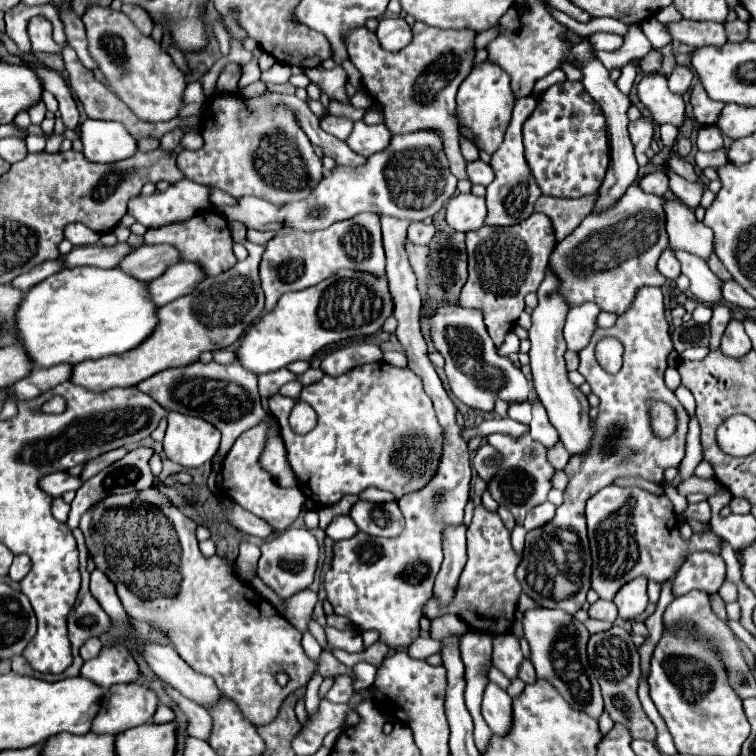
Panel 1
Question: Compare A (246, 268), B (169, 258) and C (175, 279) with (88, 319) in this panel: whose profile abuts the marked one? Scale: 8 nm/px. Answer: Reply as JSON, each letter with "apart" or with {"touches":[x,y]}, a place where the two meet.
{"A":{"touches":[127,349]},"B":{"touches":[131,275]},"C":{"touches":[149,298]}}

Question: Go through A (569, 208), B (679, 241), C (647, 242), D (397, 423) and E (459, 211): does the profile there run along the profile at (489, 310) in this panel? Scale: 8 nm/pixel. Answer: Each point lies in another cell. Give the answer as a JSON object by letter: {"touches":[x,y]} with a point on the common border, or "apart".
{"A":{"touches":[550,221]},"B":"apart","C":{"touches":[550,256]},"D":"apart","E":{"touches":[475,229]}}

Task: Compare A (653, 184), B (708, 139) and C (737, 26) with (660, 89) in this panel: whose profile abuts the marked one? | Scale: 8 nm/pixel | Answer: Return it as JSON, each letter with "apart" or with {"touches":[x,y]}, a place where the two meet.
{"A":"apart","B":"apart","C":"apart"}

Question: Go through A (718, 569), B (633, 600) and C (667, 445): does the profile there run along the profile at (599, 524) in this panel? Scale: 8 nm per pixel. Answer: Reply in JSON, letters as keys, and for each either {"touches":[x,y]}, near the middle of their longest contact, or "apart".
{"A":{"touches":[695,551]},"B":{"touches":[629,582]},"C":{"touches":[587,531]}}

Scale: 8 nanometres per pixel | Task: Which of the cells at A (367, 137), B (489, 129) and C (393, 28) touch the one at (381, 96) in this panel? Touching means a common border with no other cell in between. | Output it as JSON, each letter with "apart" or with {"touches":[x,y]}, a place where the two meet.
{"A":{"touches":[388,128]},"B":{"touches":[455,97]},"C":{"touches":[393,51]}}

